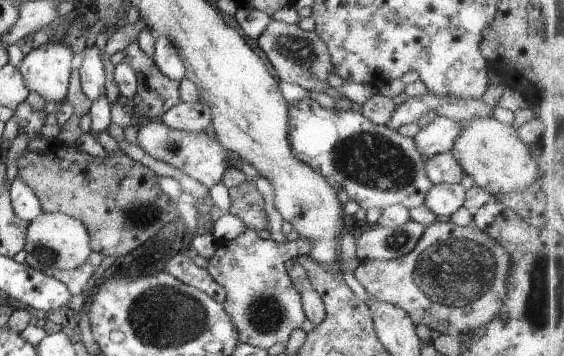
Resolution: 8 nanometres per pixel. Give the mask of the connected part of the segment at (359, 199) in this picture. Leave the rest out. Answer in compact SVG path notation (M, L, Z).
M312 98L288 103L288 143L292 154L303 163L315 168L334 187L345 191L360 207L369 209L379 207L383 211L389 206L399 204L410 210L424 204L426 193L433 185L425 171L425 161L430 157L450 152L455 139L459 137L462 123L445 116L433 116L433 120L414 137L403 136L397 130L385 126L376 126L363 117L361 112L321 107Z

